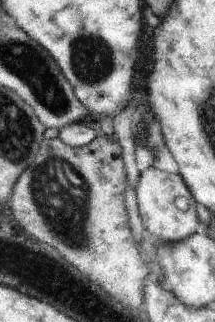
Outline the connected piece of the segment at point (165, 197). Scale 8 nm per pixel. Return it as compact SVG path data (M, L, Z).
M148 167L139 172L134 187L139 218L144 231L162 243L174 243L195 233L199 224L195 213L196 200L187 190L182 178L157 168Z

